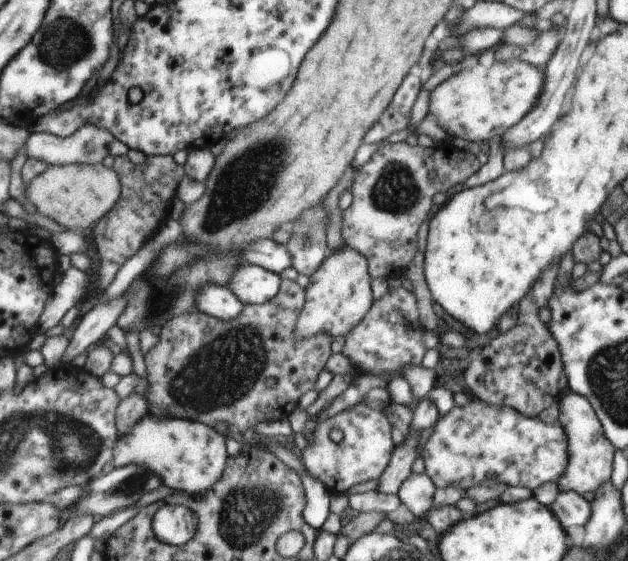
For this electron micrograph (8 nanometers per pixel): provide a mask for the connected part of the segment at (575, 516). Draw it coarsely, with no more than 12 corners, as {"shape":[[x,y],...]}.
{"shape":[[557,491],[549,505],[563,526],[584,526],[588,497]]}

